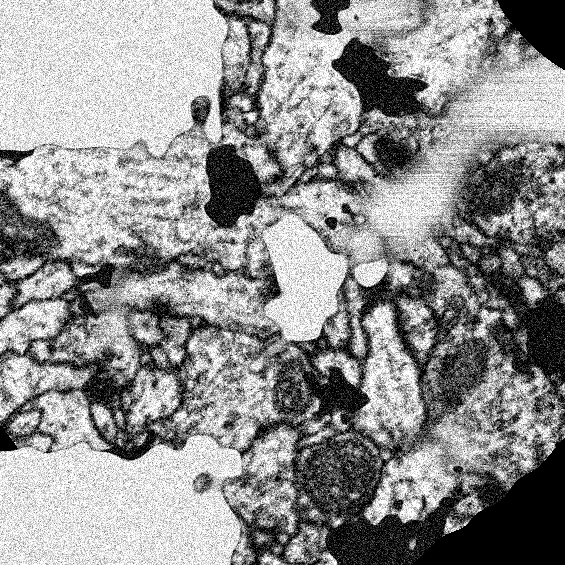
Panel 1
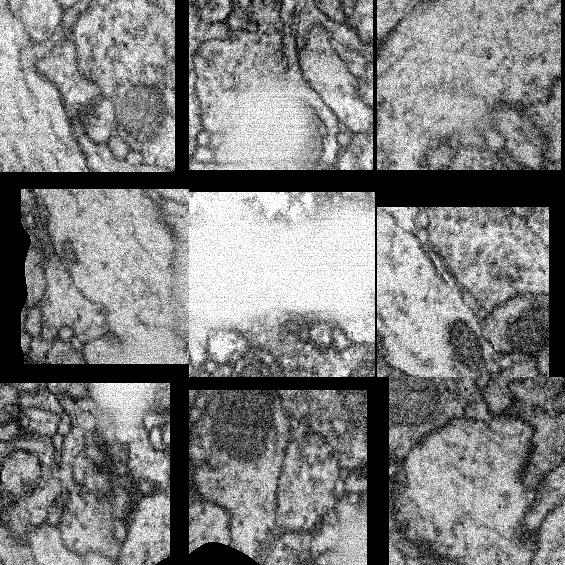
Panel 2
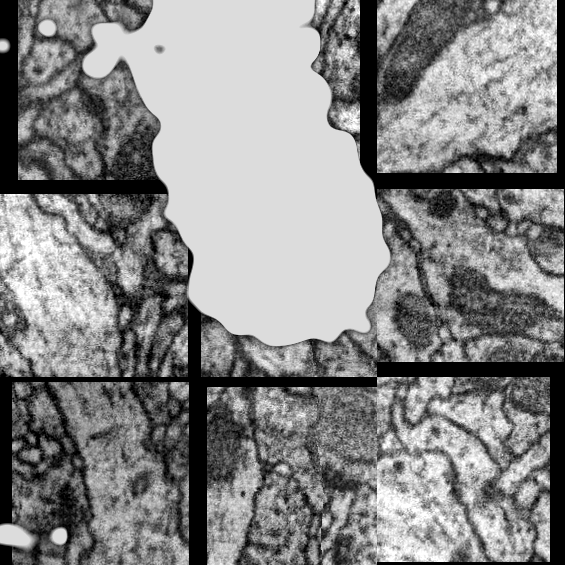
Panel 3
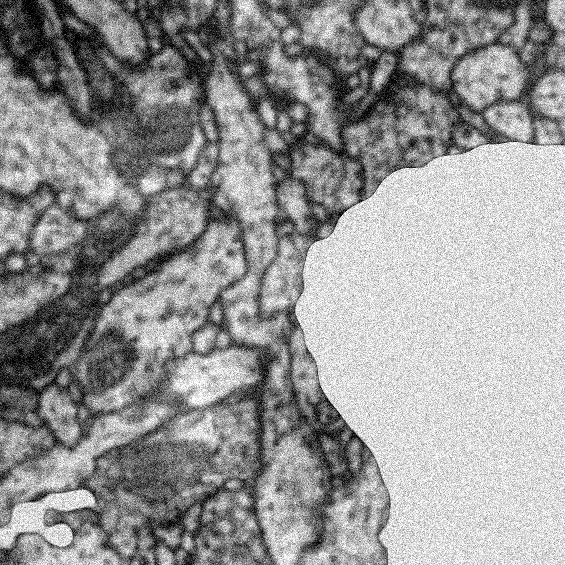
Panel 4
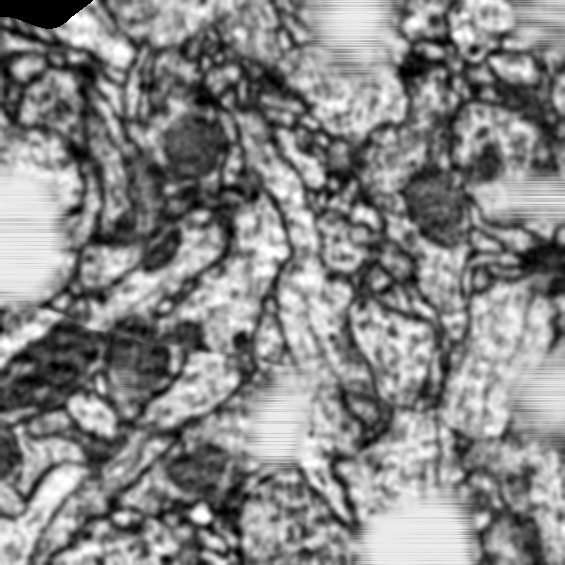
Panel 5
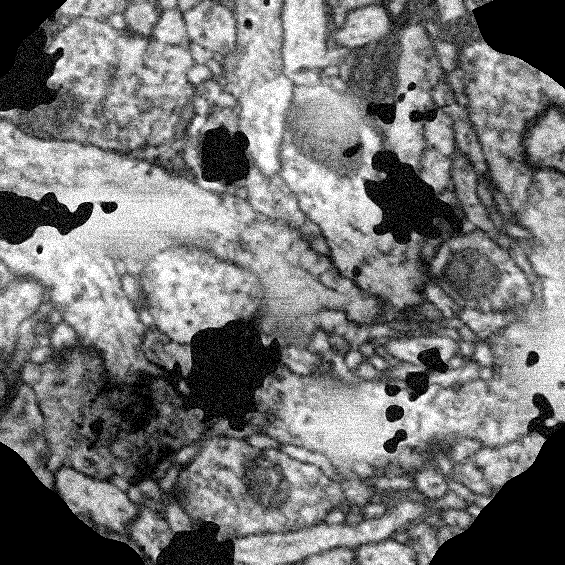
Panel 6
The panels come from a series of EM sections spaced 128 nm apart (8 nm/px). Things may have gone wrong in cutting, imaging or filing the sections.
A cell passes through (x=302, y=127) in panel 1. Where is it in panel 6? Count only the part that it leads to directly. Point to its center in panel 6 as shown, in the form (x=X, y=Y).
(x=330, y=159)

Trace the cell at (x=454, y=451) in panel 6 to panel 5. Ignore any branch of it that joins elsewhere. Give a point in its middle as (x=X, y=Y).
(x=299, y=35)

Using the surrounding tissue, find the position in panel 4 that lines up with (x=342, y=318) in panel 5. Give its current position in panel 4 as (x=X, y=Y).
(x=281, y=330)

